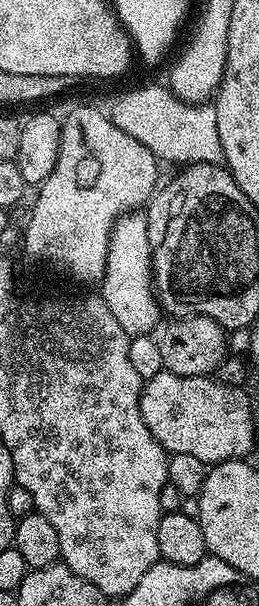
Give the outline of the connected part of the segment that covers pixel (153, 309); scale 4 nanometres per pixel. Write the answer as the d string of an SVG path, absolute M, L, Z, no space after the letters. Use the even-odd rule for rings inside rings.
M144 214L122 216L112 227L107 246L106 269L100 280L100 296L127 335L132 337L154 332L159 317L163 315L158 296L154 292L151 274L151 246L147 219Z

